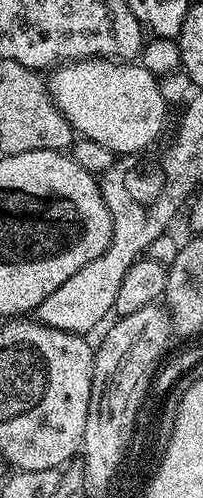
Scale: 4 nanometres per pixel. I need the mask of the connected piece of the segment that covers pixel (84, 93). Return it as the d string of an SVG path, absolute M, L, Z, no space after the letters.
M83 57L59 64L51 73L54 74L48 77L50 98L66 116L75 134L96 139L96 143L108 147L116 155L149 150L166 125L166 97L158 86L161 85L159 78L149 73L141 63L127 63L109 57Z

